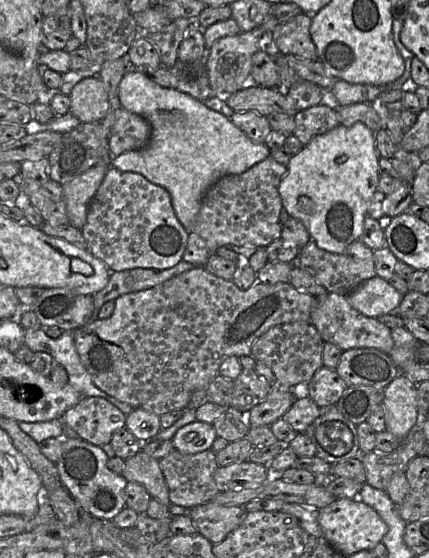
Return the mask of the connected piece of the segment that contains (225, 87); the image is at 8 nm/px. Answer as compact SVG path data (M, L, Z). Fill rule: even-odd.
M259 25L251 31L223 37L207 49L205 55L207 74L217 97L228 97L243 88L257 86L256 83L250 80L252 57L265 46L265 40L267 39L268 33L262 25Z

